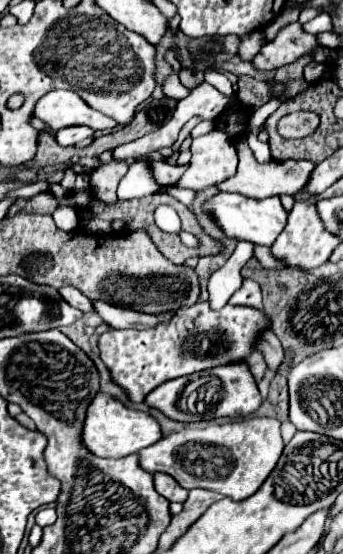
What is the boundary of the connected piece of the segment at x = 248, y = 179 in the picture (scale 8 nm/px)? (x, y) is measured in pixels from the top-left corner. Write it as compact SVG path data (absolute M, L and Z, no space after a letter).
M240 137L236 141L236 149L238 149L238 169L236 169L236 175L234 177L228 177L224 179L222 183L218 183L216 187L220 191L228 191L228 193L240 193L240 195L246 195L246 197L252 197L252 199L266 199L266 197L272 197L272 195L282 195L282 193L288 193L288 195L296 195L308 181L312 169L314 169L314 163L310 161L286 161L286 163L266 163L266 165L260 165L254 157L254 153L250 151L250 147L246 145L246 137Z

